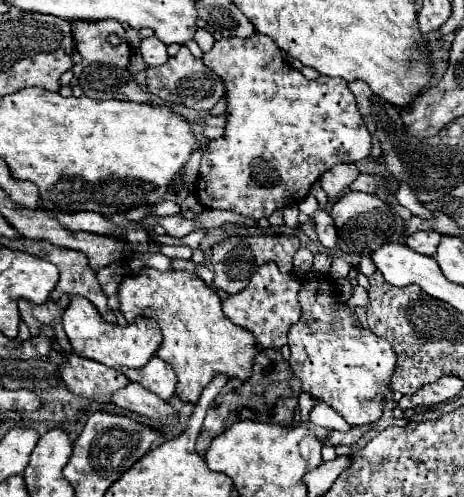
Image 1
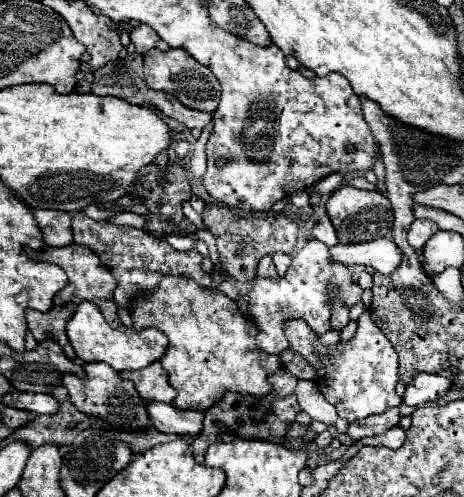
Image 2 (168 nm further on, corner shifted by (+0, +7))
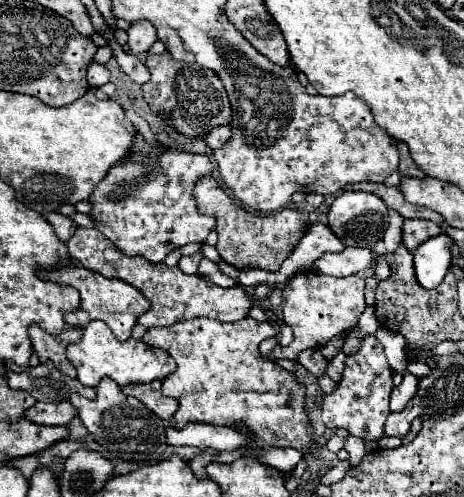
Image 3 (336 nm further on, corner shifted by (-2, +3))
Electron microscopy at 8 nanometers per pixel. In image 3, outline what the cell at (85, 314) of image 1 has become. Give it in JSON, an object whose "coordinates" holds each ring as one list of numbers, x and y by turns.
{"coordinates":[[102,320,88,322,84,326,84,336,80,338,80,342,72,342,66,348,66,356,76,366,78,380,86,386,92,386,92,388,96,388,100,378,104,378,104,376,112,378,118,386,146,384,152,380,166,378,176,368,174,358,170,358,162,348,152,348,140,340,134,340,134,338,128,338,126,342,116,340,114,334,110,332,110,328]]}

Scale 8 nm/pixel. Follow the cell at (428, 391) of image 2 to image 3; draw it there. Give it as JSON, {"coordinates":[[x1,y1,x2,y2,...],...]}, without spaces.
{"coordinates":[[406,374,406,376,404,376,402,384,392,390,392,398,390,398,390,410,392,410,392,412,400,412,400,410,404,410,404,408,408,406,408,402,410,402,410,400,414,398,414,394,416,394,418,382,420,382,420,380,418,380,414,374]]}

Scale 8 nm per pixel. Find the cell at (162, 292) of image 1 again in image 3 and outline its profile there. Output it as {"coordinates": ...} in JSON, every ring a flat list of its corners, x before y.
{"coordinates":[[250,316,232,324,192,318,170,328,148,328,142,342,166,350,178,364,176,372,162,380,162,394,180,402,170,424,174,428,182,428,188,422,246,424,266,446,296,448,306,454,314,446,310,420,304,410,306,390,292,372,288,374,278,364,262,360,258,346,270,336,276,336,276,328]]}

